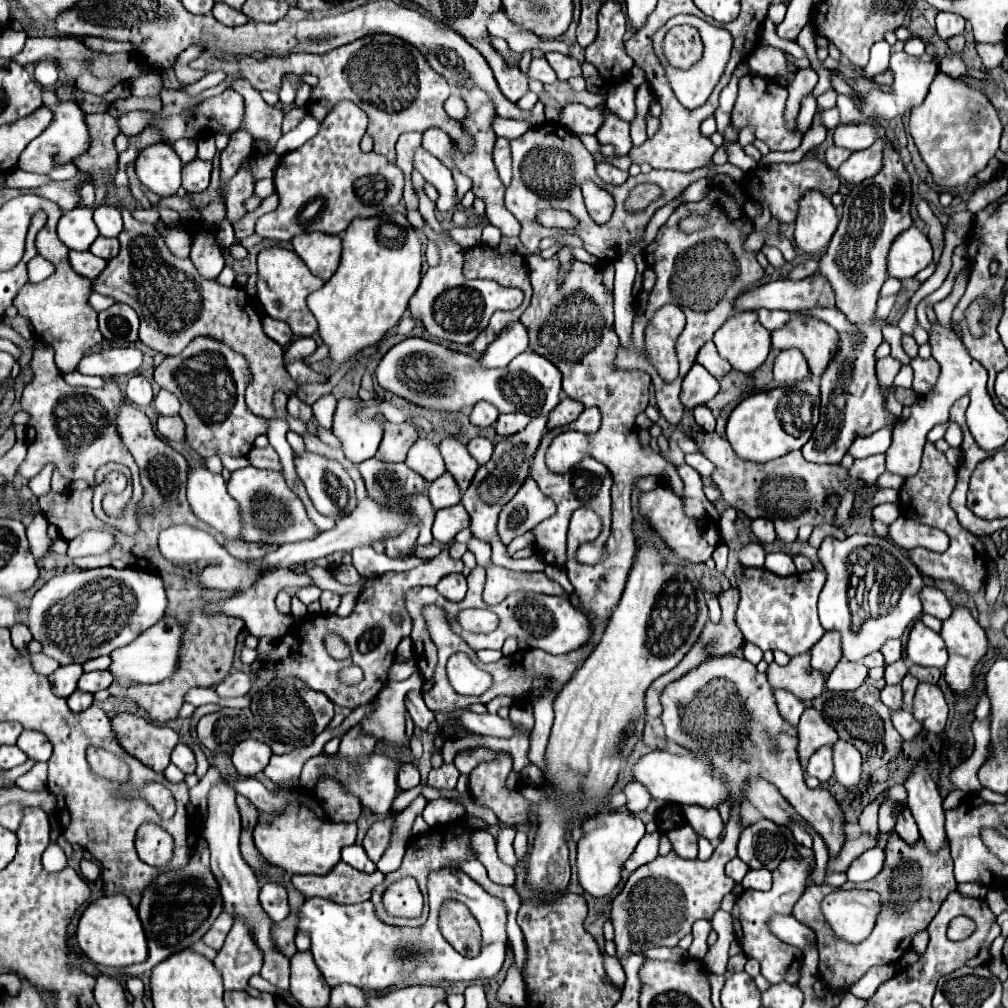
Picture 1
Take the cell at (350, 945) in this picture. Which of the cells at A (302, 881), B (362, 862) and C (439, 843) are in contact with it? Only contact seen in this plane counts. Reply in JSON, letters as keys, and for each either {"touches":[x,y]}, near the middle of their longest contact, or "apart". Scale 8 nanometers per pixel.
{"A":{"touches":[337,902]},"B":"apart","C":{"touches":[378,916]}}

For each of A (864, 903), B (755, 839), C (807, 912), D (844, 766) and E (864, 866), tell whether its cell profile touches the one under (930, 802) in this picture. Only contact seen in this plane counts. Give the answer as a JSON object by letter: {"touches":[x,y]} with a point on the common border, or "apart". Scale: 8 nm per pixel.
{"A":"apart","B":"apart","C":{"touches":[928,850]},"D":"apart","E":"apart"}

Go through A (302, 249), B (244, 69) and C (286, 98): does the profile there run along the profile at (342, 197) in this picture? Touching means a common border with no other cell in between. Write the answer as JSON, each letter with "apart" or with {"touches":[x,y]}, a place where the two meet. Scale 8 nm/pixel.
{"A":{"touches":[315,231]},"B":{"touches":[355,104]},"C":"apart"}

